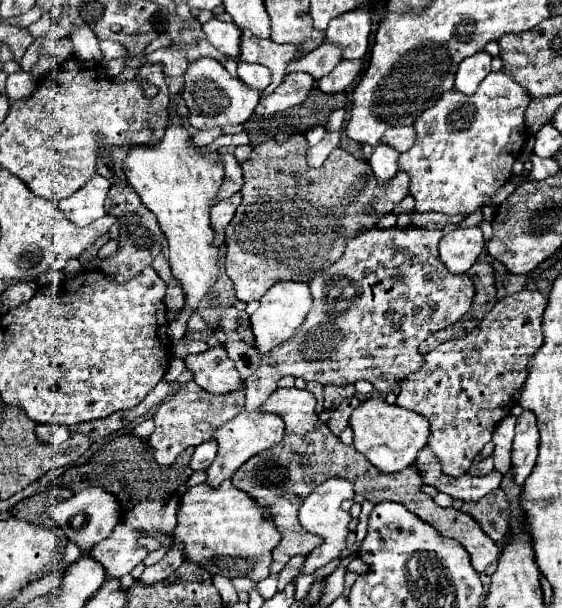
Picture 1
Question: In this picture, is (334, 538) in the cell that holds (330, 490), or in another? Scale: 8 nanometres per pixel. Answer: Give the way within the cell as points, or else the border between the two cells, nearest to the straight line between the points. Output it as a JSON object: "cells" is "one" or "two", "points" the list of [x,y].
{"cells":"one","points":[[331,514]]}

